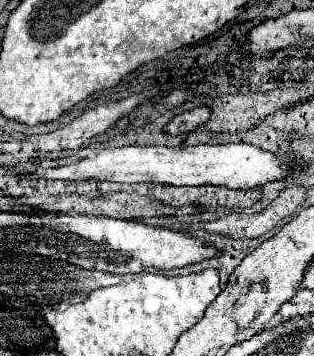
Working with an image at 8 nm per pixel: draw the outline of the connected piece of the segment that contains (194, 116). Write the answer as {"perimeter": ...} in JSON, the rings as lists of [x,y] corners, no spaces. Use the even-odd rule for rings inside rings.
{"perimeter":[[[195,107],[195,109],[191,109],[191,111],[185,111],[185,113],[177,115],[177,117],[175,117],[167,127],[165,127],[165,131],[171,133],[171,135],[189,133],[189,131],[197,129],[199,125],[207,123],[209,117],[211,117],[209,109],[205,109],[205,107]]]}

